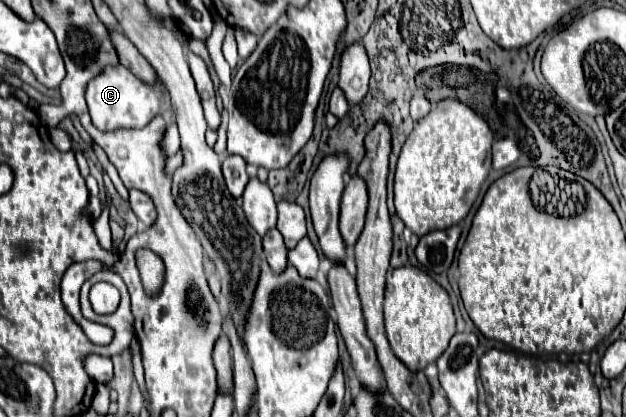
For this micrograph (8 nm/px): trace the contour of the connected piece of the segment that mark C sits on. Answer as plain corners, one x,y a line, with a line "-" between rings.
107,66
103,74
93,78
87,86
87,106
93,124
103,130
119,130
119,128
143,128
151,122
153,116
165,116
169,112
169,94
167,88
159,82
157,86
143,84
137,76
133,76
125,66

